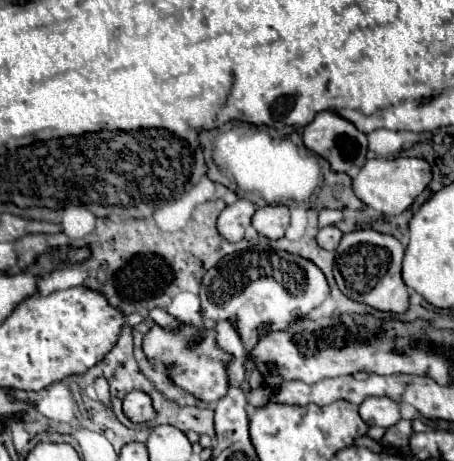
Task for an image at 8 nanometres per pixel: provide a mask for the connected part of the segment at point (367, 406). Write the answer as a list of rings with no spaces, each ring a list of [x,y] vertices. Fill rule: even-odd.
[[[386,396],[366,398],[360,404],[360,418],[370,426],[390,428],[400,420],[400,406]]]

